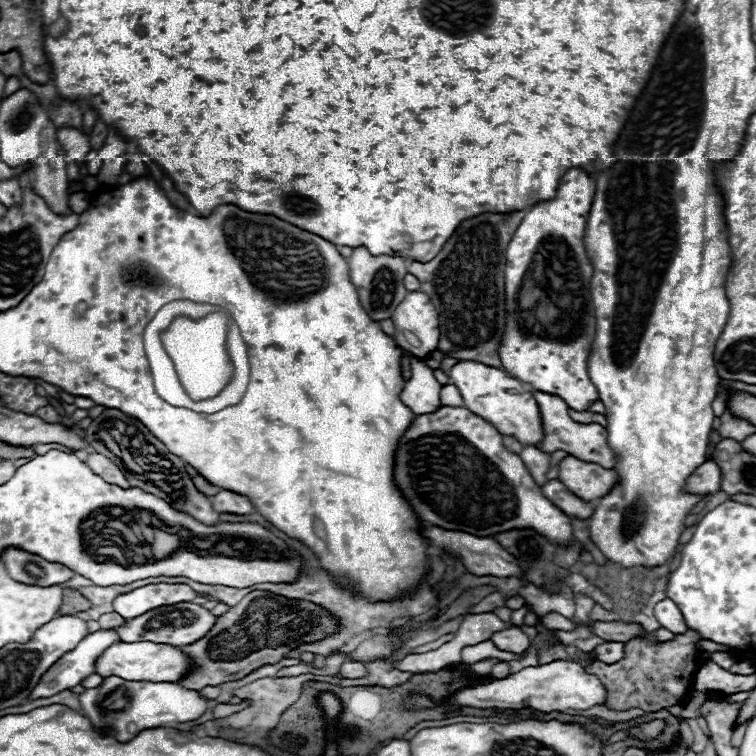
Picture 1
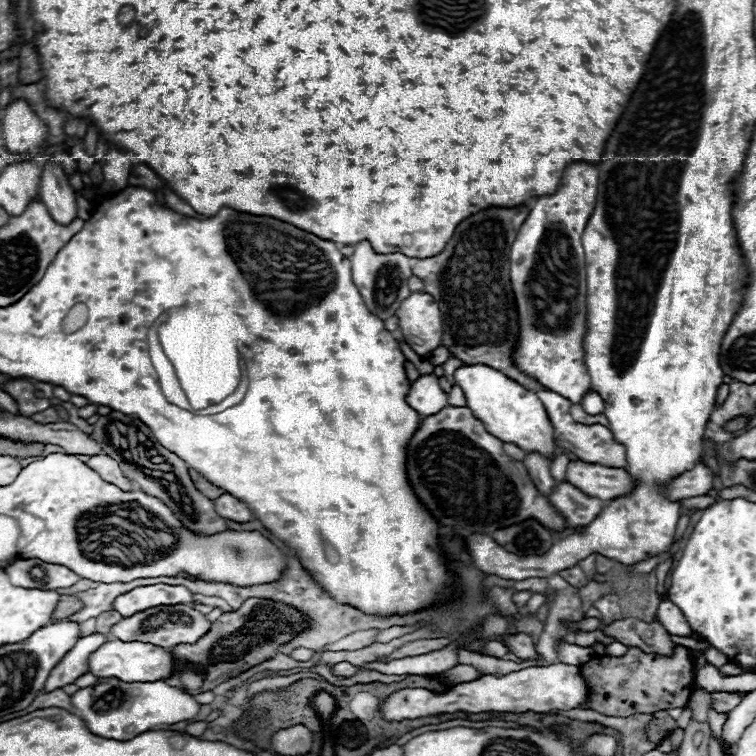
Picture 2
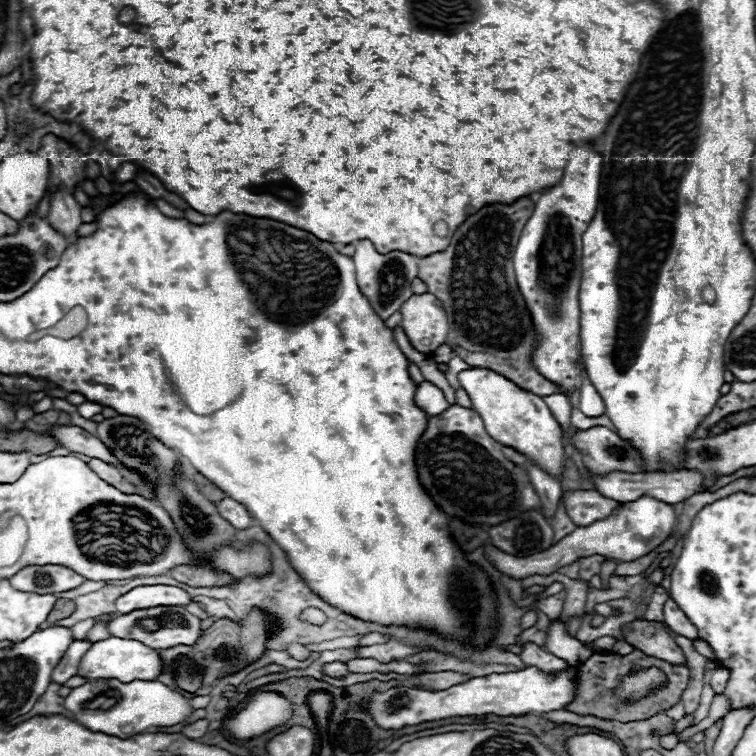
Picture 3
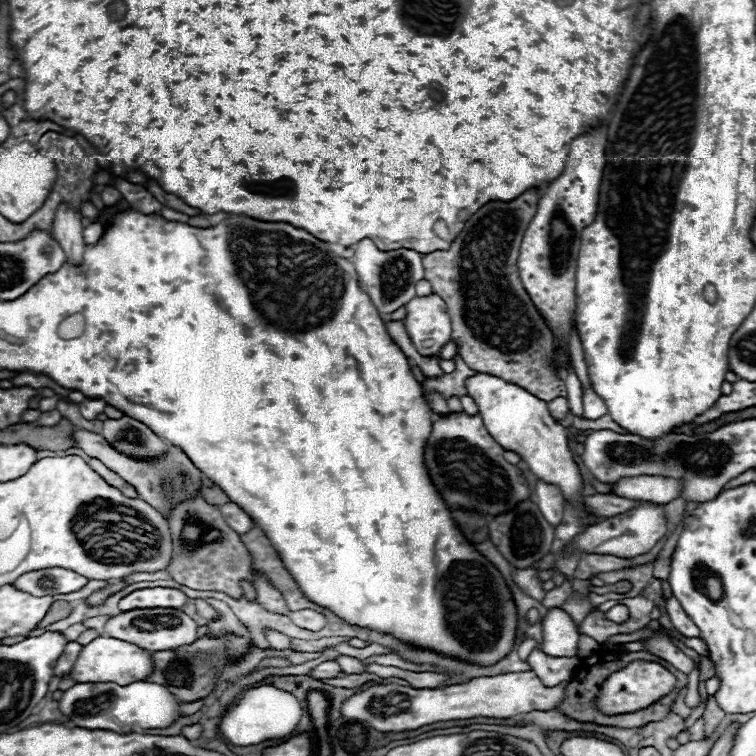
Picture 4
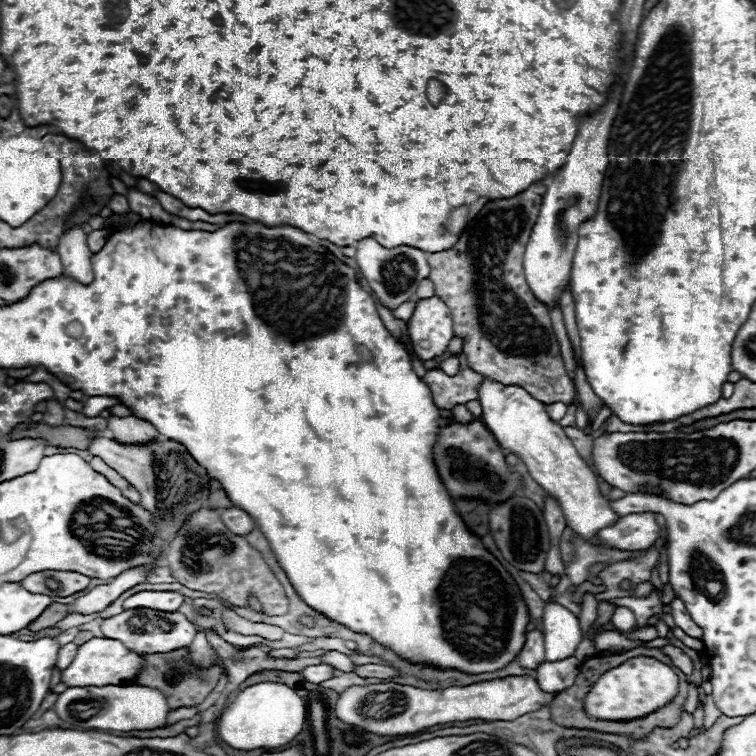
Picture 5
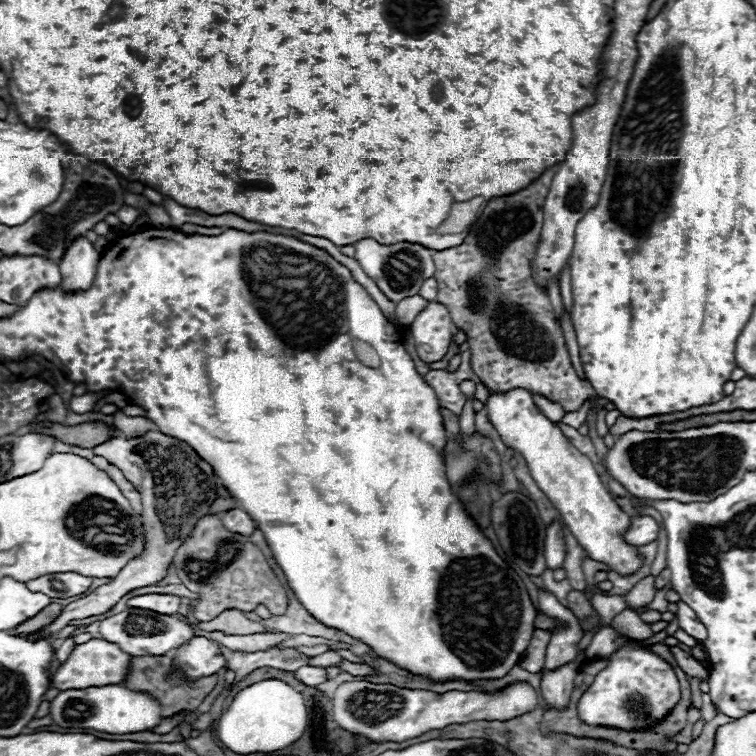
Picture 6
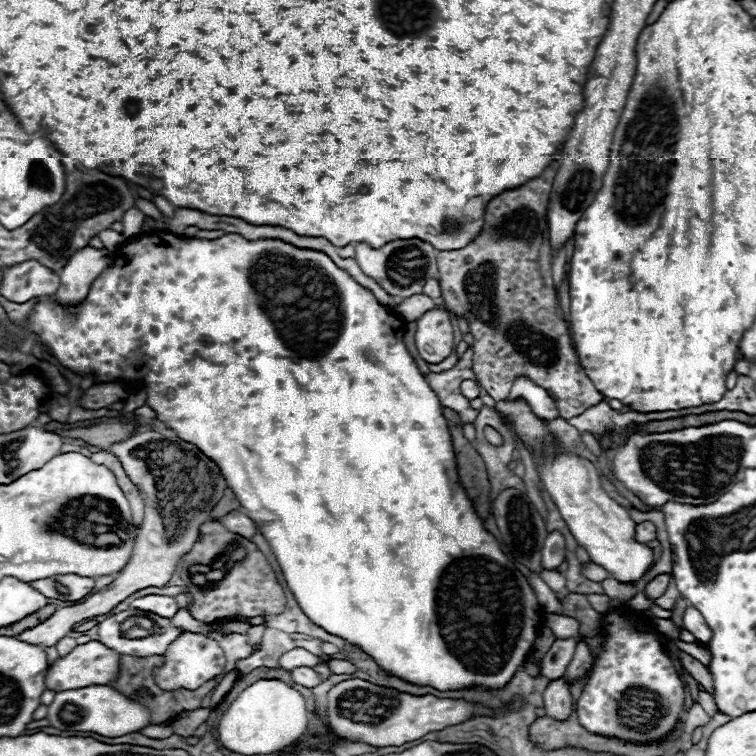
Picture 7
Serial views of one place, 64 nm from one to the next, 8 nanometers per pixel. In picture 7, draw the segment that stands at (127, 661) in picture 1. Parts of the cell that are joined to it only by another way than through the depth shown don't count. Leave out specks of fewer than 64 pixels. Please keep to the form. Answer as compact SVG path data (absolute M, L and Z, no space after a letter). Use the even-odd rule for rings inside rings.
M100 642L76 646L70 654L60 656L46 672L48 690L78 690L80 686L104 686L116 678L120 654Z

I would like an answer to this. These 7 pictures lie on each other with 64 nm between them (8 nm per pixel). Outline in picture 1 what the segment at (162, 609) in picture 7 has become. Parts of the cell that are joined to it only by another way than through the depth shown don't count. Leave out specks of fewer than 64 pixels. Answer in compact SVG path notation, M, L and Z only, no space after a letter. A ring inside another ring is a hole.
M148 584L132 592L120 594L114 600L114 612L122 618L136 618L158 606L170 606L178 602L192 602L196 592L186 584Z

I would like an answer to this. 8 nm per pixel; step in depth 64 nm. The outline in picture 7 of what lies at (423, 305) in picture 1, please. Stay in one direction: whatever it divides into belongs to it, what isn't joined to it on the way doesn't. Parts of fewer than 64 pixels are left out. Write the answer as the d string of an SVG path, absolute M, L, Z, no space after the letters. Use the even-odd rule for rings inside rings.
M436 308L416 320L416 348L428 364L438 364L452 354L454 330L446 310Z

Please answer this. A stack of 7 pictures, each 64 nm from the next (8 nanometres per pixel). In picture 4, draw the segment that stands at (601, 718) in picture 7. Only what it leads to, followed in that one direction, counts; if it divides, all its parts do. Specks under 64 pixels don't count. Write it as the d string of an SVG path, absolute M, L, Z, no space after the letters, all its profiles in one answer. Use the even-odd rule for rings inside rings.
M634 660L626 668L610 674L604 680L604 684L596 696L596 706L600 708L602 714L610 714L610 716L636 712L636 710L652 706L654 702L658 702L660 698L670 694L674 690L674 686L676 686L676 676L672 672L668 672L662 664L648 662L648 660Z

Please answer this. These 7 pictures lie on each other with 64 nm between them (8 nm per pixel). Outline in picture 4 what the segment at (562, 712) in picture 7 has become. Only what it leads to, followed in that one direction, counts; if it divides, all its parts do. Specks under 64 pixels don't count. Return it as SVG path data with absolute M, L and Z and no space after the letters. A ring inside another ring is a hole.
M534 650L528 658L530 668L542 680L544 686L558 686L562 682L572 682L580 666L580 658L552 658L540 650Z

